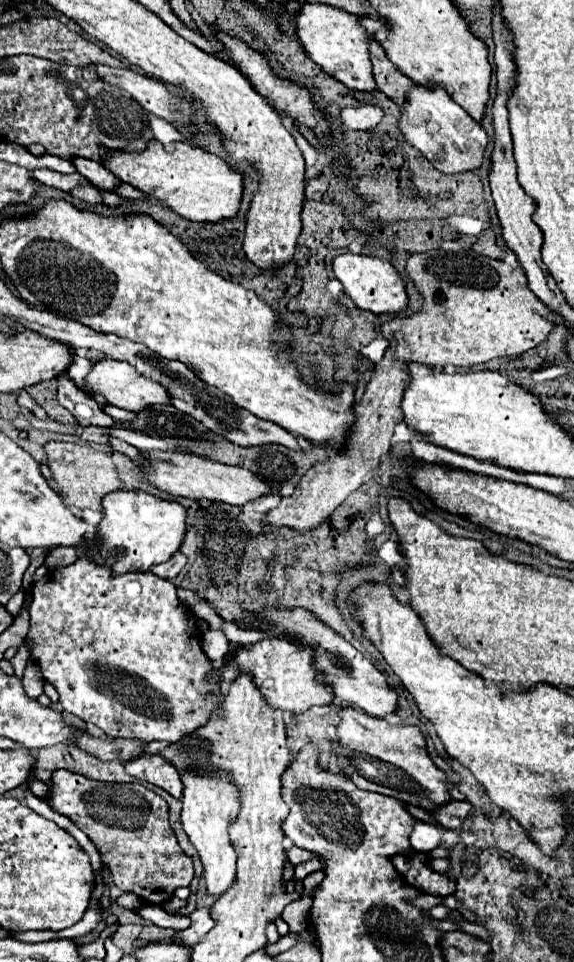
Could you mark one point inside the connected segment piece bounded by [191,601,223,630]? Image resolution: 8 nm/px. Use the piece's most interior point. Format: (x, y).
(202, 610)

